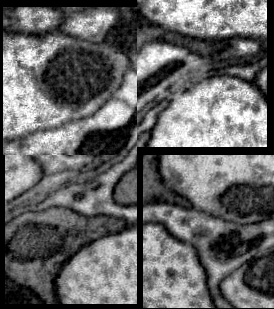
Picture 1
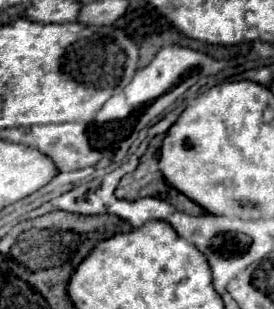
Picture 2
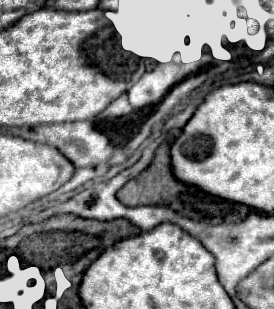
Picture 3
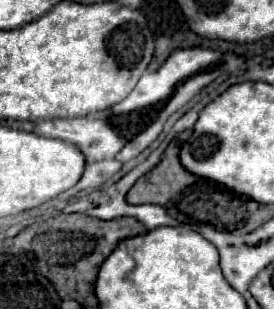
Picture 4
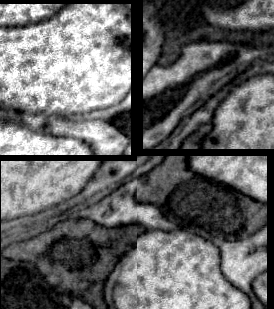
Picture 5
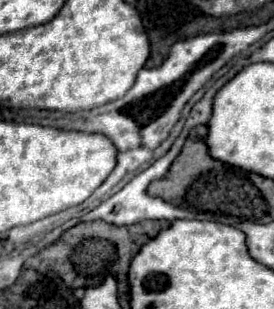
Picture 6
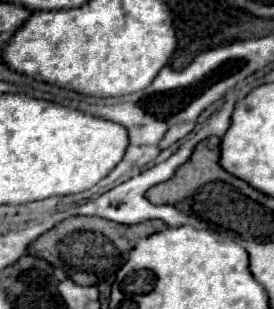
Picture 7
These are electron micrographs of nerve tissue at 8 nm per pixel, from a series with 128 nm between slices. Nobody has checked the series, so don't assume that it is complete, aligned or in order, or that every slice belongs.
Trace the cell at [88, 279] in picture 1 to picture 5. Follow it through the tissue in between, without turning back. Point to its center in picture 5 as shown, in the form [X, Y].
[166, 302]

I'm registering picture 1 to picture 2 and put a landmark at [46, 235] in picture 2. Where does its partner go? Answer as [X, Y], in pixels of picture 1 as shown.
[50, 230]

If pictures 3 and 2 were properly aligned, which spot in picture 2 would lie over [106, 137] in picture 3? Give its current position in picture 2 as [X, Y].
[105, 138]

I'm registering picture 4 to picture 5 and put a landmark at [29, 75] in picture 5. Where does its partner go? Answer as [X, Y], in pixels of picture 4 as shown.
[36, 71]

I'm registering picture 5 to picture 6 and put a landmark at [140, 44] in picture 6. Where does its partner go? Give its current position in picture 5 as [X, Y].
[161, 39]

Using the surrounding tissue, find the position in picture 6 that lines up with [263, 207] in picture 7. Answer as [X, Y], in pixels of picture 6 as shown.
[269, 189]

